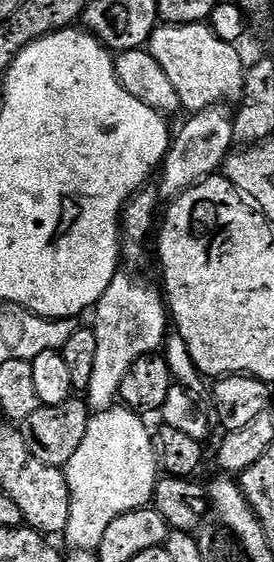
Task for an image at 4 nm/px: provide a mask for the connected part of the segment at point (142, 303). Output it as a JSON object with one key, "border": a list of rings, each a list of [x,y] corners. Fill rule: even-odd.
{"border":[[[119,273],[114,276],[112,285],[108,285],[104,297],[100,297],[97,307],[93,308],[93,315],[96,366],[92,368],[92,381],[84,392],[84,399],[91,412],[97,413],[115,406],[120,381],[124,381],[124,373],[128,373],[130,366],[140,357],[155,354],[163,346],[168,335],[168,311],[159,292],[157,295],[148,284]]]}

